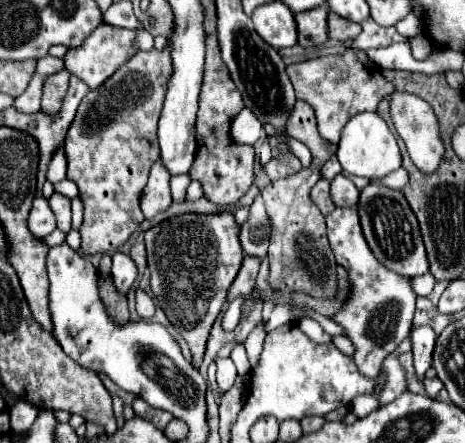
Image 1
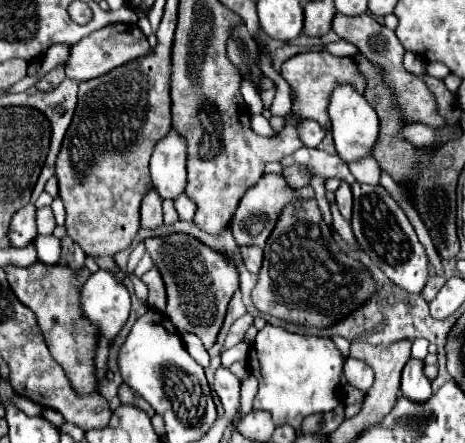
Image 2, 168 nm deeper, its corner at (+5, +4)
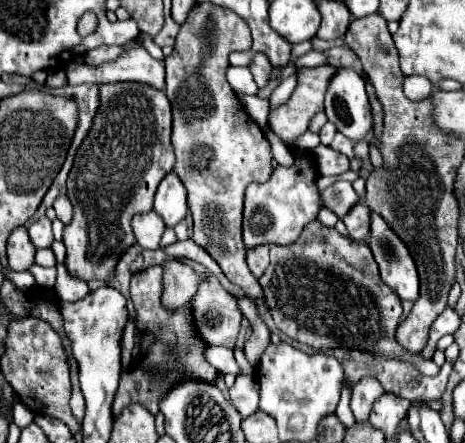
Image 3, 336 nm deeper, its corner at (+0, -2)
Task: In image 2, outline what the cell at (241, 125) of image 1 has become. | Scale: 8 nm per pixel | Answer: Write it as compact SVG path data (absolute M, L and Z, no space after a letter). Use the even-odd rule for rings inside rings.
M262 114L252 116L252 118L250 118L250 124L252 124L252 130L256 130L256 132L258 132L258 134L262 134L262 136L272 138L272 136L276 136L276 134L278 134L278 132L274 132L274 130L272 130L270 122L268 122Z

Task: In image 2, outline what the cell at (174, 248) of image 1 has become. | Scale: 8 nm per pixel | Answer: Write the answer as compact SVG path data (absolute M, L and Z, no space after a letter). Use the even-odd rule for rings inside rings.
M186 234L148 238L144 244L166 284L166 316L178 330L194 332L198 338L202 338L206 348L212 348L222 328L228 302L238 290L236 268L226 260L226 256L216 254L196 238L190 238Z

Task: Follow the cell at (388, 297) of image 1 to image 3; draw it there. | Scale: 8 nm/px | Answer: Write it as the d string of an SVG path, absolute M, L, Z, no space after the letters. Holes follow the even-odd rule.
M365 376L353 386L353 396L351 396L351 410L357 418L357 422L367 422L371 404L383 394L383 386L377 378Z

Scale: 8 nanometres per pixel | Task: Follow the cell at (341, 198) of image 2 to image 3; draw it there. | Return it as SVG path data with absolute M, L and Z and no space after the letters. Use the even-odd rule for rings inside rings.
M357 202L347 212L343 222L345 222L345 226L349 230L349 236L353 240L365 240L367 238L367 230L369 230L369 208L363 202Z

